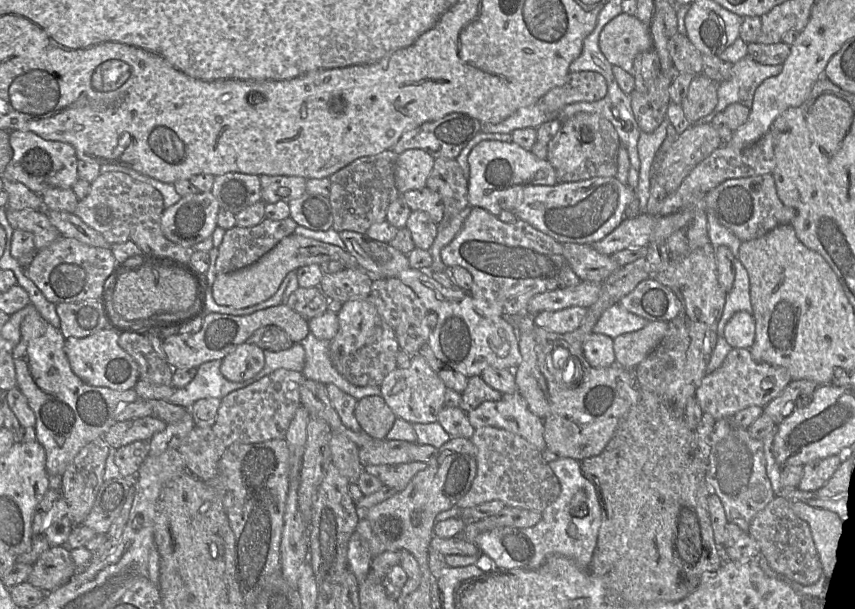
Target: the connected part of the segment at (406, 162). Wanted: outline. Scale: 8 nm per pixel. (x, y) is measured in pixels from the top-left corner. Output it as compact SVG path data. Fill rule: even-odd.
M409 149L398 155L395 163L395 185L400 195L426 187L434 160L421 149Z

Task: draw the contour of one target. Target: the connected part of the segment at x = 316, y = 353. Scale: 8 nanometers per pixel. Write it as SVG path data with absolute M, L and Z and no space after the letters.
M310 331L299 343L305 352L304 368L301 373L306 379L324 385L334 384L356 400L381 395L378 386L355 386L338 373L329 358L329 341L316 338Z

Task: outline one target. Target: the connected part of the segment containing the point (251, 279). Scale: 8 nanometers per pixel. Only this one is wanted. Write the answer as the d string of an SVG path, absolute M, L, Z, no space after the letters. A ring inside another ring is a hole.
M292 234L283 238L272 250L258 261L240 270L217 275L212 285L216 304L243 309L261 303L276 293L285 276L293 270L310 264L339 261L344 268L359 268L356 259L346 249L311 238Z

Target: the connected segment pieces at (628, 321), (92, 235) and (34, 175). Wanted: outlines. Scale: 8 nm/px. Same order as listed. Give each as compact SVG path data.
M619 302L606 309L593 328L593 332L605 334L612 339L629 332L640 330L649 320L631 313Z
M45 210L50 222L61 235L75 238L94 247L110 248L111 244L95 229L83 222L74 213Z
M11 131L10 144L13 148L13 157L1 176L20 182L39 195L53 187L72 188L79 179L78 158L76 150L71 144L45 140L30 131Z

